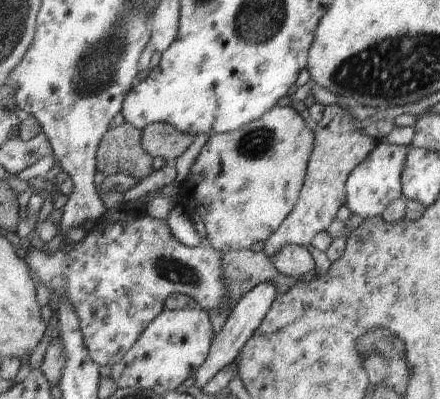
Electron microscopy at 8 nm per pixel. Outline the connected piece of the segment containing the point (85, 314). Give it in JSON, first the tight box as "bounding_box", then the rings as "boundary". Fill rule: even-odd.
{"bounding_box":[24,213,226,367],"boundary":[[[137,213],[133,215],[133,221],[124,221],[121,223],[109,223],[105,219],[99,219],[97,223],[97,229],[93,233],[87,233],[85,237],[75,243],[65,242],[64,245],[60,245],[59,249],[49,255],[45,253],[42,247],[41,249],[34,249],[28,247],[26,250],[26,256],[24,261],[28,264],[30,271],[32,272],[32,279],[36,284],[42,285],[47,288],[49,297],[57,296],[57,298],[64,298],[77,313],[80,320],[80,327],[84,336],[84,341],[91,355],[93,361],[99,366],[108,365],[110,367],[121,363],[125,359],[125,355],[137,344],[137,341],[141,338],[141,335],[149,328],[149,325],[166,310],[166,300],[172,297],[174,294],[184,294],[197,301],[200,309],[206,310],[210,313],[211,310],[224,306],[226,299],[226,284],[224,283],[224,272],[222,271],[222,255],[216,248],[213,248],[209,243],[202,244],[200,247],[188,247],[181,243],[181,241],[172,233],[172,228],[165,219],[158,219],[153,216],[144,215],[144,213]]]}

